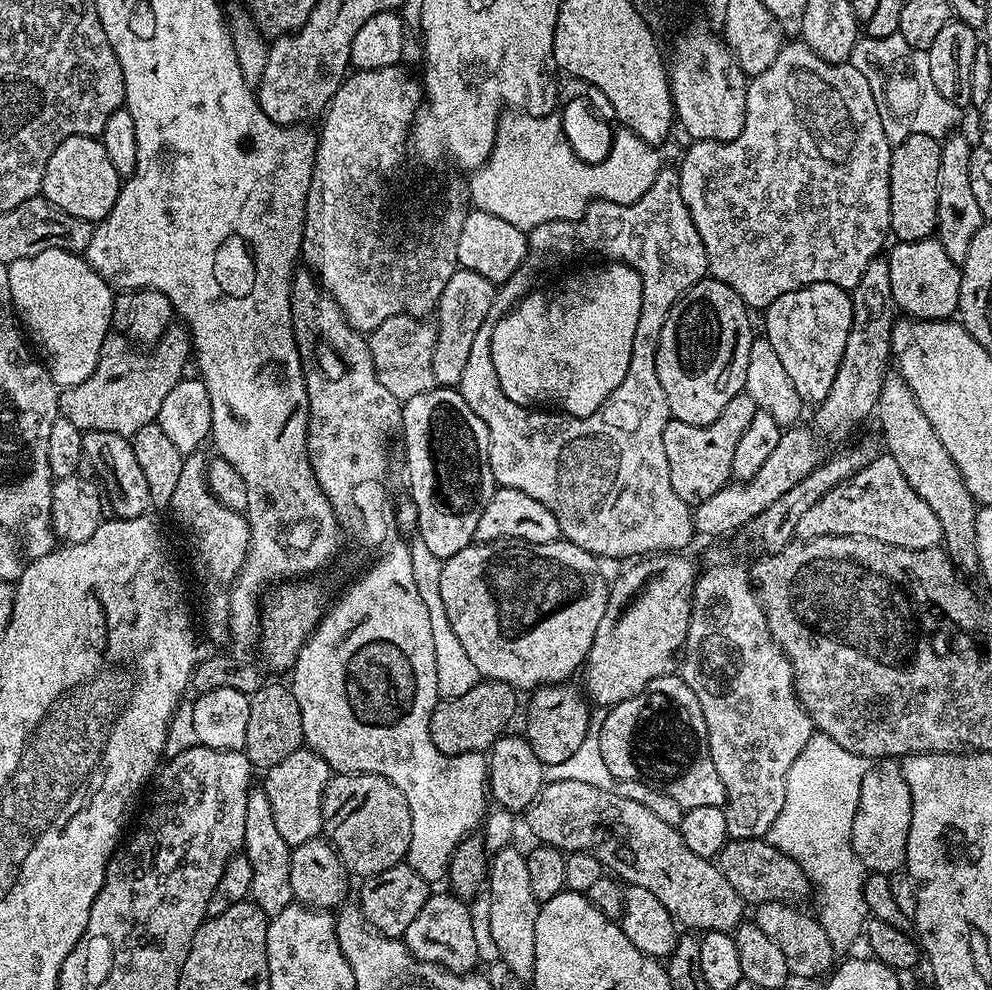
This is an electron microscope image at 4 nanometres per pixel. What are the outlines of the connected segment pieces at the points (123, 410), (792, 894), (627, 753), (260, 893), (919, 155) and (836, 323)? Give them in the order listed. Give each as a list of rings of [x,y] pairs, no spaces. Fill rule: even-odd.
[[[173,326],[165,330],[162,338],[156,341],[151,350],[137,346],[125,333],[109,331],[102,342],[102,350],[98,358],[98,366],[86,382],[78,382],[78,386],[63,389],[60,394],[60,415],[65,416],[82,433],[106,430],[110,434],[122,434],[131,438],[142,430],[142,426],[156,423],[158,410],[162,410],[162,402],[180,380],[185,379],[184,367],[189,367],[192,356],[192,337],[187,327]]]
[[[761,838],[759,840],[733,840],[729,839],[728,843],[724,845],[724,849],[720,852],[718,857],[718,867],[720,873],[726,878],[726,882],[730,882],[730,886],[734,886],[734,890],[739,896],[745,900],[749,905],[759,906],[762,904],[769,904],[770,902],[780,902],[781,904],[791,904],[795,905],[797,902],[804,902],[800,900],[809,899],[810,896],[810,885],[808,882],[808,877],[805,876],[802,869],[796,865],[795,860],[791,860],[786,854],[782,854],[782,850],[778,850],[772,844],[768,843],[767,839]]]
[[[679,675],[659,676],[650,682],[650,686],[646,686],[646,690],[642,690],[642,694],[634,694],[634,698],[626,698],[626,702],[613,704],[606,714],[600,738],[602,759],[613,781],[646,782],[646,786],[654,786],[654,790],[670,794],[670,798],[674,798],[674,802],[685,810],[694,806],[721,806],[725,803],[722,778],[718,778],[714,758],[710,758],[708,753],[708,731],[702,718],[702,706],[698,706],[694,690],[690,690],[690,686],[686,686]]]
[[[260,786],[253,787],[246,798],[246,834],[242,852],[250,862],[250,870],[254,870],[254,878],[250,878],[250,899],[269,918],[293,904],[294,897],[290,886],[292,849],[286,842],[282,842],[274,822],[274,813],[270,811],[270,798],[266,798],[264,789]]]
[[[910,134],[903,142],[895,145],[890,158],[890,229],[897,241],[926,240],[935,233],[938,218],[938,162],[941,141],[930,134]]]
[[[830,282],[802,286],[774,298],[763,316],[763,335],[778,353],[786,375],[794,382],[794,390],[798,390],[798,398],[805,405],[820,404],[834,386],[834,374],[838,374],[838,362],[842,362],[842,350],[846,350],[846,334],[850,334],[852,321],[849,289]]]

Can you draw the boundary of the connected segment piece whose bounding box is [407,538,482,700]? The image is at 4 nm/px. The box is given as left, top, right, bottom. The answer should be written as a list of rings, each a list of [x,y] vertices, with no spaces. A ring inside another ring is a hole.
[[[419,538],[407,545],[410,550],[410,562],[414,566],[414,586],[418,586],[418,595],[426,605],[430,617],[430,635],[434,637],[434,667],[438,669],[438,690],[443,699],[458,698],[469,692],[482,677],[478,666],[470,662],[462,642],[458,642],[458,634],[450,626],[450,618],[446,618],[446,606],[442,602],[442,589],[438,587],[444,561],[439,560]]]

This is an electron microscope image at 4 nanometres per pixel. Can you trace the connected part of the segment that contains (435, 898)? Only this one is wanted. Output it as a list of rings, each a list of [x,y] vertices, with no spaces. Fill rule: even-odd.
[[[433,891],[428,897],[426,906],[418,910],[418,918],[406,926],[402,937],[404,945],[422,962],[437,964],[452,972],[468,974],[475,964],[481,963],[478,945],[474,939],[474,922],[471,907],[460,897],[452,895],[451,891]]]

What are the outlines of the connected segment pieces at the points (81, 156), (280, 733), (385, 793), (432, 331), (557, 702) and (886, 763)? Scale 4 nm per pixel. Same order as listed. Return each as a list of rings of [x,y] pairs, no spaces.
[[[71,136],[62,141],[58,150],[50,154],[50,162],[46,162],[46,174],[42,178],[42,196],[54,206],[58,206],[58,210],[74,218],[99,222],[110,214],[120,193],[121,183],[122,178],[118,170],[114,170],[114,162],[110,162],[110,154],[106,154],[106,146],[100,139],[94,136]]]
[[[261,683],[260,689],[250,697],[250,719],[246,729],[244,755],[256,770],[267,770],[278,766],[294,750],[305,747],[302,730],[302,710],[298,710],[298,698],[294,698],[291,687],[284,684]]]
[[[349,772],[333,775],[326,790],[322,794],[322,832],[329,844],[340,855],[344,868],[353,877],[367,878],[382,870],[390,870],[390,866],[405,863],[410,846],[410,806],[398,790],[384,776],[375,776],[369,772]]]
[[[405,315],[386,318],[382,326],[367,333],[366,339],[378,382],[382,382],[394,398],[403,402],[414,398],[414,394],[426,394],[426,390],[437,387],[434,378],[436,325],[431,319]]]
[[[541,686],[531,693],[532,701],[528,704],[524,737],[544,766],[559,765],[572,757],[584,741],[589,726],[589,701],[579,687],[564,687],[568,686]]]
[[[892,758],[869,763],[866,774],[862,774],[862,790],[858,790],[858,810],[852,827],[854,854],[869,873],[891,874],[905,867],[911,809],[910,786],[906,786],[899,763]]]

